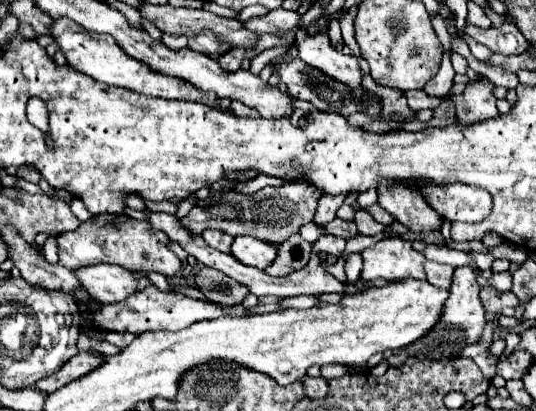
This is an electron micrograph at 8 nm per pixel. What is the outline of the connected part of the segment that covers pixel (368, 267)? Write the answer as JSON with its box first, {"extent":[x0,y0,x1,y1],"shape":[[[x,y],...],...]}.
{"extent":[362,239,426,279],"shape":[[[382,239],[362,253],[362,279],[426,279],[424,255],[412,247],[412,241]]]}

